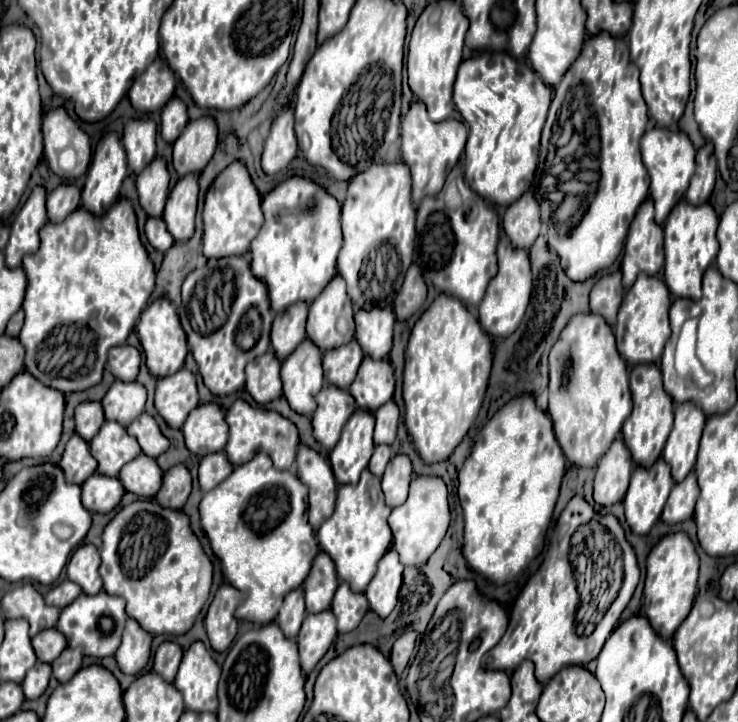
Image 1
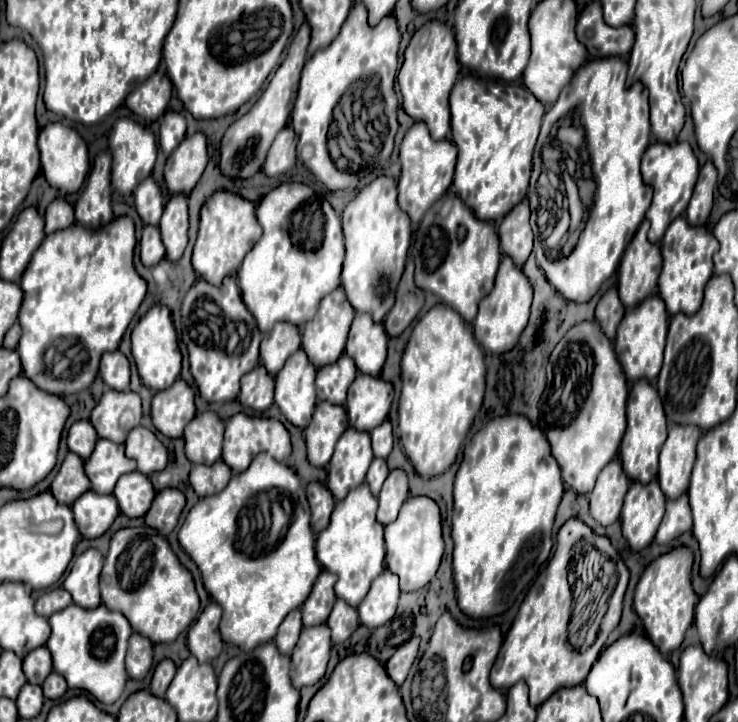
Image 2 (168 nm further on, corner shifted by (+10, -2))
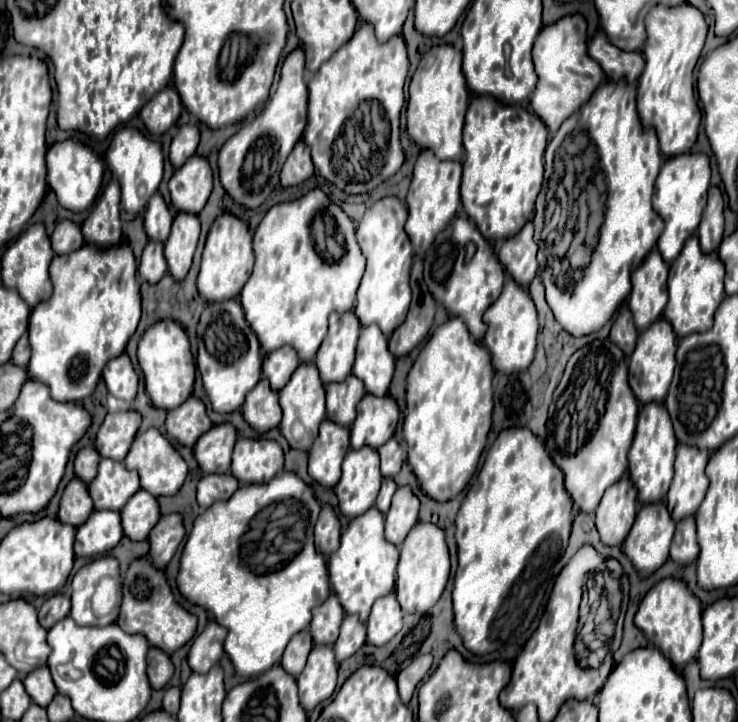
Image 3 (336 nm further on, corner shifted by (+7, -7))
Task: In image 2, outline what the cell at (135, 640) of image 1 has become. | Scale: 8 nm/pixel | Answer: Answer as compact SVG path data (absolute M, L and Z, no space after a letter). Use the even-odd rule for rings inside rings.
M140 634L130 636L126 652L126 672L134 680L142 680L152 668L152 642Z

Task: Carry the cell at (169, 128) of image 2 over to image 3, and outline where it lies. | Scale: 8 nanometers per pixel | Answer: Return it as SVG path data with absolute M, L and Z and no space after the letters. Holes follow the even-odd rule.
M195 125L179 127L169 151L169 159L173 167L179 169L197 151L197 145L199 145L199 129Z

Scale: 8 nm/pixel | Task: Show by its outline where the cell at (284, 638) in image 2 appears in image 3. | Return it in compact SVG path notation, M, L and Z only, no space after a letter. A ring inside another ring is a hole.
M309 631L297 633L297 635L289 641L289 645L287 645L285 653L283 653L281 667L283 667L289 675L297 677L297 675L305 669L307 657L309 657L311 649L313 649L313 641L311 641Z

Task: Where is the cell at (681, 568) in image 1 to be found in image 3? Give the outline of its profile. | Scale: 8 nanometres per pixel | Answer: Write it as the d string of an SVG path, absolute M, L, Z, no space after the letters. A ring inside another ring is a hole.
M663 579L659 581L641 601L639 611L635 615L635 625L645 633L645 637L663 651L663 655L675 665L683 667L697 657L697 651L703 641L703 627L701 627L701 603L699 599L687 589L683 581L677 579Z

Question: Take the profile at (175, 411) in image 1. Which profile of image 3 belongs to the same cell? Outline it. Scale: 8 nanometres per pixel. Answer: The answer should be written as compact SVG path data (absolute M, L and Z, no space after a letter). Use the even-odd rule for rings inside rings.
M189 397L181 407L169 411L165 425L169 437L185 447L193 447L197 439L213 427L203 401L197 397Z

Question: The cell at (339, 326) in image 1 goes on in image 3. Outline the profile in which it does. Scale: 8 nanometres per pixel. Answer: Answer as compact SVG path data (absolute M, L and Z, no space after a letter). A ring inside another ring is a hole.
M353 311L343 315L339 313L331 315L329 333L315 357L315 365L325 385L341 383L351 373L359 329L361 329L361 323Z

